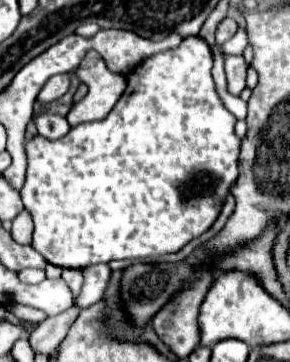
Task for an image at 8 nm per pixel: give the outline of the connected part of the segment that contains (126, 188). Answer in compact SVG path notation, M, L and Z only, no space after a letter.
M186 37L180 43L180 47L158 53L152 59L146 59L142 65L138 65L132 71L132 75L128 75L128 87L106 119L72 127L66 137L56 141L45 141L44 137L36 135L25 142L28 171L26 171L26 181L20 189L20 195L22 195L24 207L32 213L32 219L34 219L32 247L48 263L58 267L64 265L70 269L82 269L96 263L110 263L114 259L146 259L152 255L180 251L186 243L200 237L216 221L224 205L226 193L230 191L232 183L238 179L240 139L234 133L234 125L236 125L236 117L224 107L220 95L216 93L216 85L212 79L212 51L200 37Z

